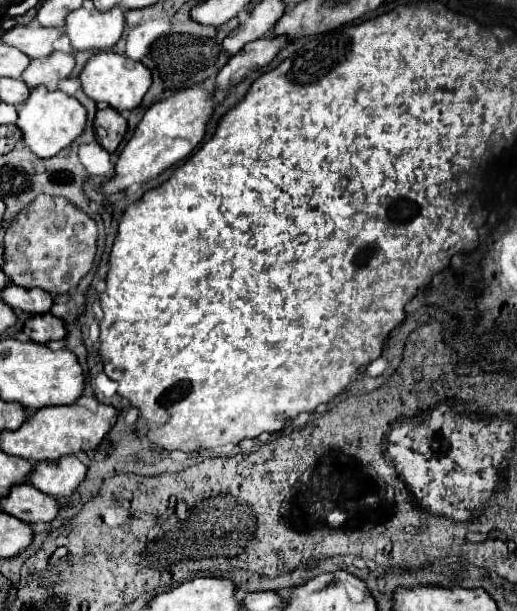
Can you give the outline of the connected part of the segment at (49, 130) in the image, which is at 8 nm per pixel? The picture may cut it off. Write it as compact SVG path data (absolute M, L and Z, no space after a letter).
M38 85L30 91L28 99L18 105L18 119L16 127L22 131L22 141L38 155L38 157L54 157L60 149L70 145L86 125L86 109L78 103L78 99L62 93L62 91L48 91L46 87Z

